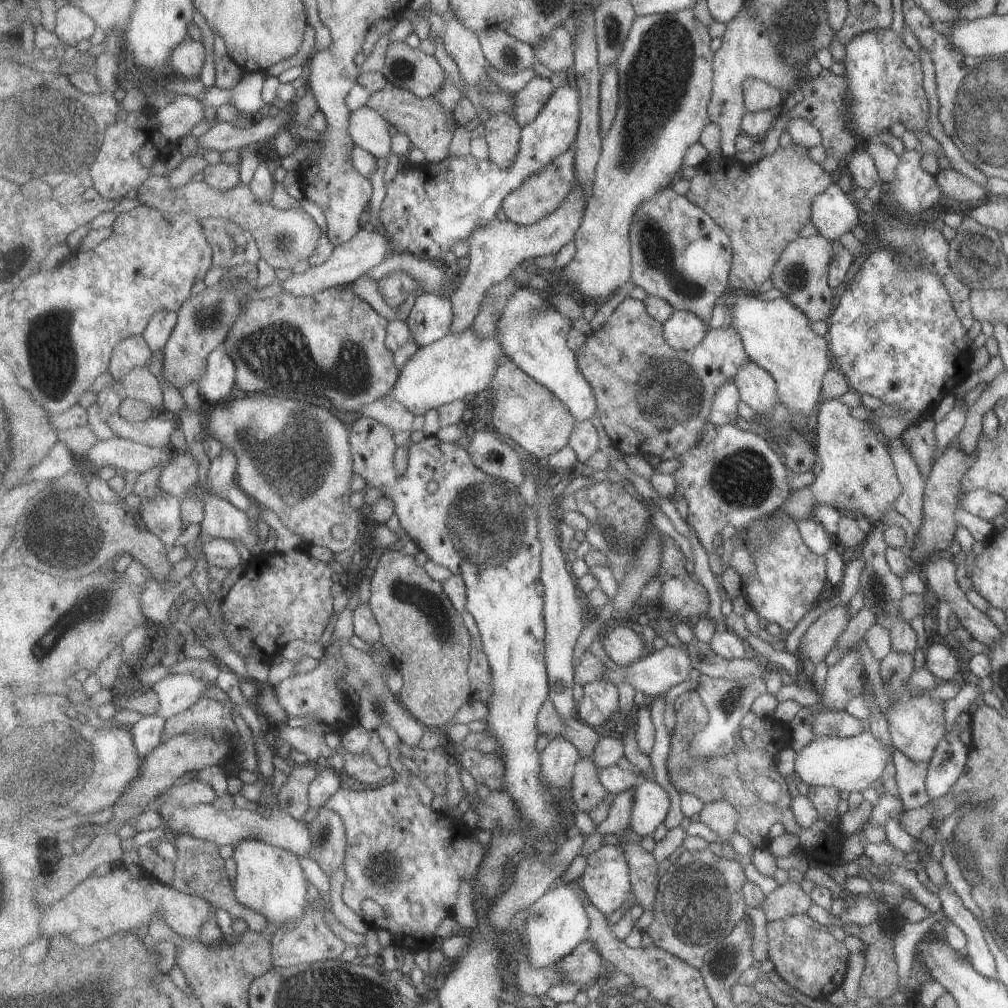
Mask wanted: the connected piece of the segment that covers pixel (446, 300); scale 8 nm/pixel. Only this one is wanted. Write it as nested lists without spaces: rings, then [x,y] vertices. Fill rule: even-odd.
[[[423,292],[416,297],[406,322],[419,348],[447,336],[453,322],[453,303],[449,297]]]

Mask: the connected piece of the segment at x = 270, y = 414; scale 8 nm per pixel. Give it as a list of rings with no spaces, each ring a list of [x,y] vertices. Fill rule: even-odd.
[[[253,393],[217,405],[205,422],[209,422],[209,426],[205,425],[208,436],[220,441],[237,455],[236,481],[247,495],[258,502],[259,509],[271,510],[283,525],[299,533],[303,542],[327,547],[333,553],[343,552],[358,542],[361,510],[349,504],[349,496],[353,493],[351,483],[355,475],[351,429],[333,414],[333,410],[307,404],[303,400]],[[337,524],[343,525],[346,530],[341,540],[333,538],[331,532]]]

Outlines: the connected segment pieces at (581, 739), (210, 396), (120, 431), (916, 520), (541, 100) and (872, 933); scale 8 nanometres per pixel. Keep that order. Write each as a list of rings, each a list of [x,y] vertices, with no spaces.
[[[551,699],[541,707],[537,726],[540,734],[545,734],[549,742],[555,737],[565,737],[580,750],[581,755],[588,757],[592,756],[601,738],[591,725],[576,715],[562,717]]]
[[[223,345],[208,356],[208,368],[199,380],[203,400],[217,404],[235,388],[237,366]]]
[[[113,413],[108,416],[107,423],[115,437],[163,448],[165,444],[169,444],[170,436],[177,428],[178,421],[172,416],[157,414],[147,420],[135,422],[123,418],[122,414]]]
[[[899,437],[888,440],[889,452],[892,453],[892,461],[896,467],[896,476],[899,478],[900,487],[903,489],[900,492],[899,498],[893,503],[892,509],[897,514],[903,515],[903,518],[909,522],[911,528],[916,533],[916,528],[920,525],[922,494],[924,489],[924,481],[921,479],[917,465],[912,461],[909,451],[902,445],[902,440]]]
[[[533,77],[521,90],[514,93],[516,107],[513,118],[522,127],[532,123],[544,110],[556,90],[550,78]]]
[[[889,913],[881,915],[877,921],[868,925],[843,926],[844,932],[847,935],[857,936],[865,948],[867,968],[862,974],[859,991],[861,997],[875,997],[882,1001],[901,987],[901,980],[895,973],[892,951],[892,941],[895,936],[887,934],[879,926],[879,923],[889,923],[892,918],[893,915]]]

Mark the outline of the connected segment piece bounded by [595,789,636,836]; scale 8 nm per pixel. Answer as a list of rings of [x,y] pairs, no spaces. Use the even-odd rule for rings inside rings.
[[[635,789],[622,792],[614,796],[609,803],[611,807],[607,813],[607,818],[596,826],[595,832],[601,835],[615,834],[621,835],[630,828],[631,813],[635,798]]]

